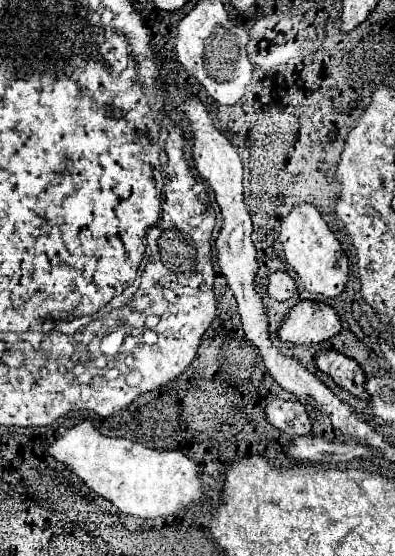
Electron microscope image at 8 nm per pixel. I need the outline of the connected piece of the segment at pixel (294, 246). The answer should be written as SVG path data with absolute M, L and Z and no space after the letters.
M299 203L293 207L293 211L289 211L289 215L281 217L277 235L287 263L295 269L295 273L299 273L303 287L309 289L311 293L333 297L339 295L341 289L345 287L349 265L347 265L347 255L341 249L341 243L333 235L333 231L329 231L329 227L327 231L323 231L323 225L325 221L317 211L317 207L313 207L311 203Z

